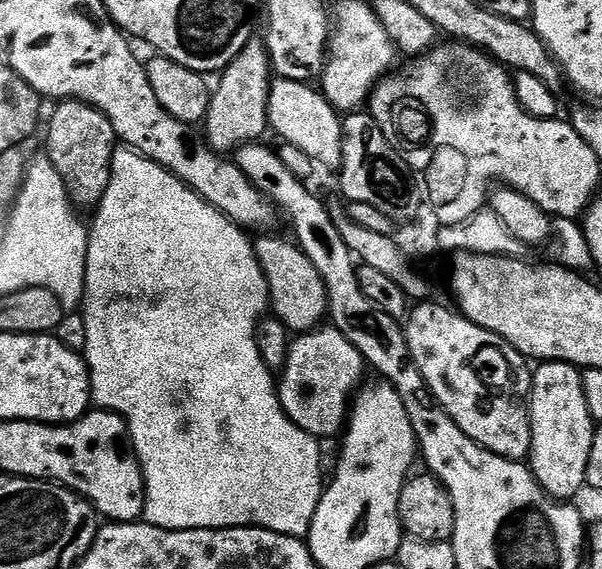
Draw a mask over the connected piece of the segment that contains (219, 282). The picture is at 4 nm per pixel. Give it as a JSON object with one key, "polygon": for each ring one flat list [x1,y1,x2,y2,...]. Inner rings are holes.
{"polygon":[[130,149,116,150,113,161,111,162,109,189,105,189,105,197,100,201,94,215,95,220,90,220,89,223,85,289,83,290,83,301,81,304,81,314,85,321,85,358,87,369,91,372,91,398,96,408,104,411,113,411,116,415,120,415,127,423,127,434,131,436,131,447,135,450,135,455,139,458,139,464,143,470,142,522,152,523,155,527,169,529,170,531,221,531,225,527,264,527,282,535,291,535,295,539,303,539,311,532,313,513,317,513,317,505,321,501,325,490,322,483,325,464,319,460,320,440,316,439,314,435,302,431,283,411,283,406,277,394,276,376,267,368,265,361,261,361,261,353,257,353,255,330,259,328,260,319,268,314,271,294,267,288,267,278,261,269,259,258,255,256,255,244,249,238,248,232,244,228,238,227,233,220,225,218,217,208,210,207,199,194,192,191,190,187,186,187,171,171,166,171,164,167,157,165,152,159,147,158,146,155,140,155,139,152]]}

